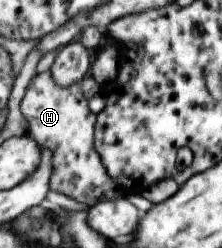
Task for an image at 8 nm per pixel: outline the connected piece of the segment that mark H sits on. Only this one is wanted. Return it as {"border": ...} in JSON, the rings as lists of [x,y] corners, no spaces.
{"border":[[[49,70],[35,74],[30,80],[18,106],[28,125],[26,134],[40,148],[51,151],[51,175],[47,181],[49,189],[86,205],[87,210],[97,203],[115,201],[115,198],[119,200],[124,194],[107,175],[93,147],[95,114],[89,111],[88,100],[81,95],[79,84],[57,87],[49,77]]]}

